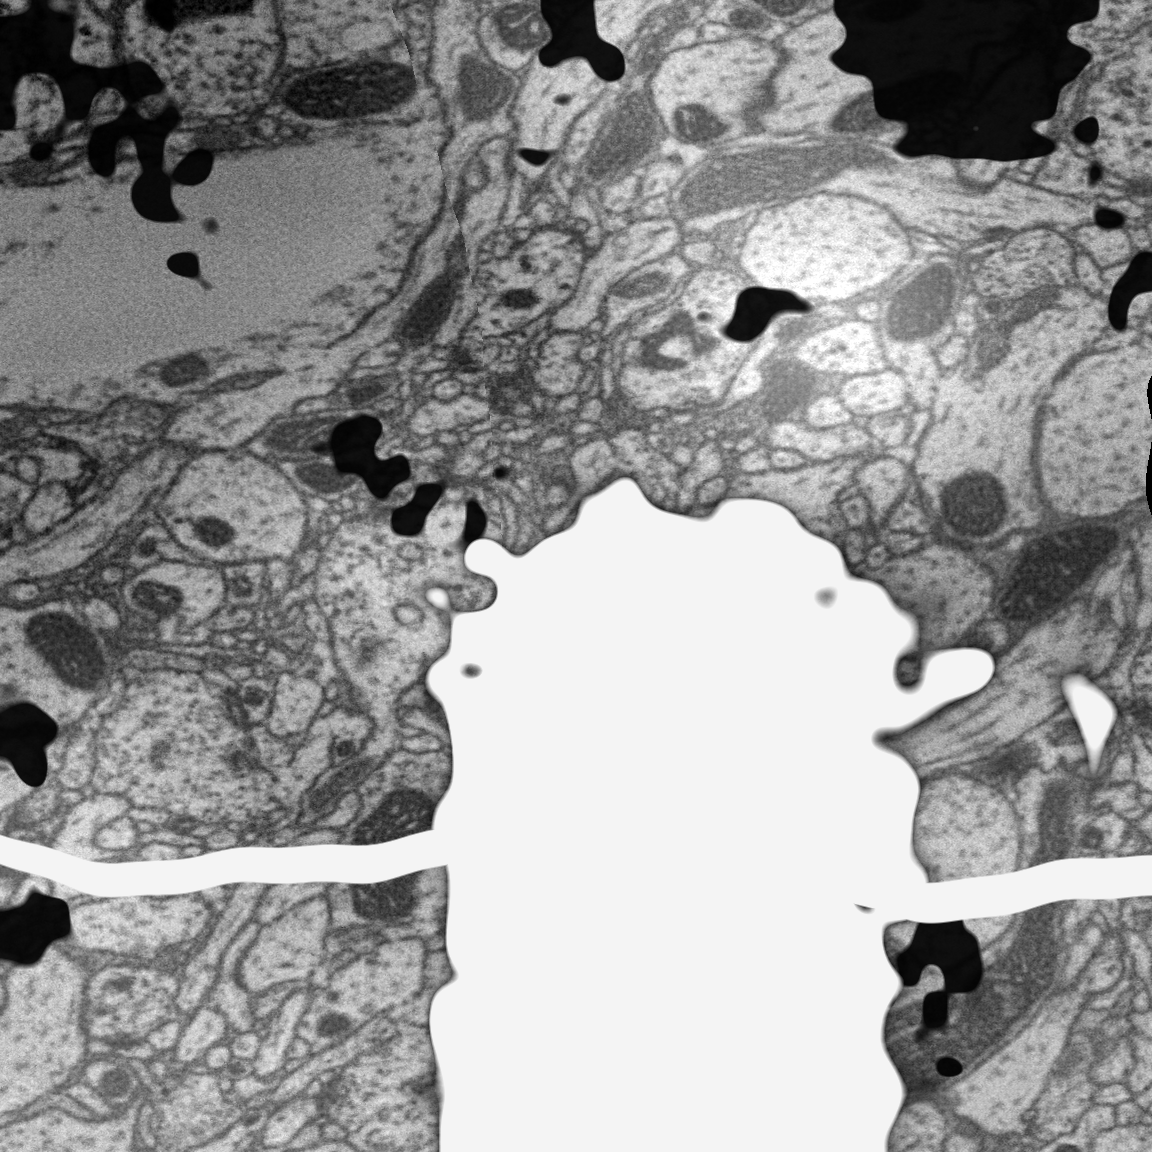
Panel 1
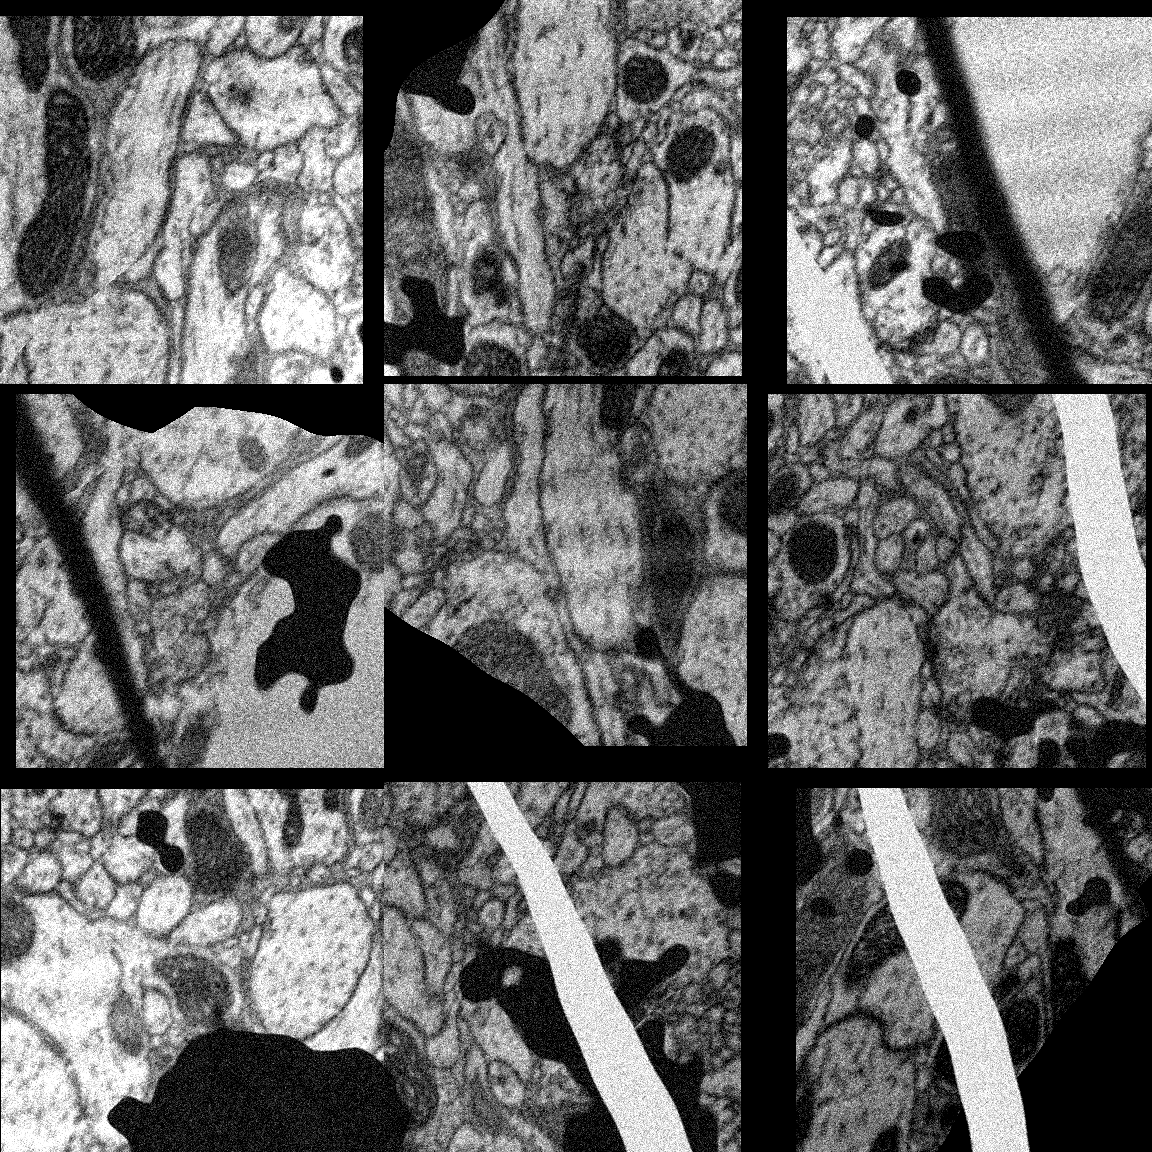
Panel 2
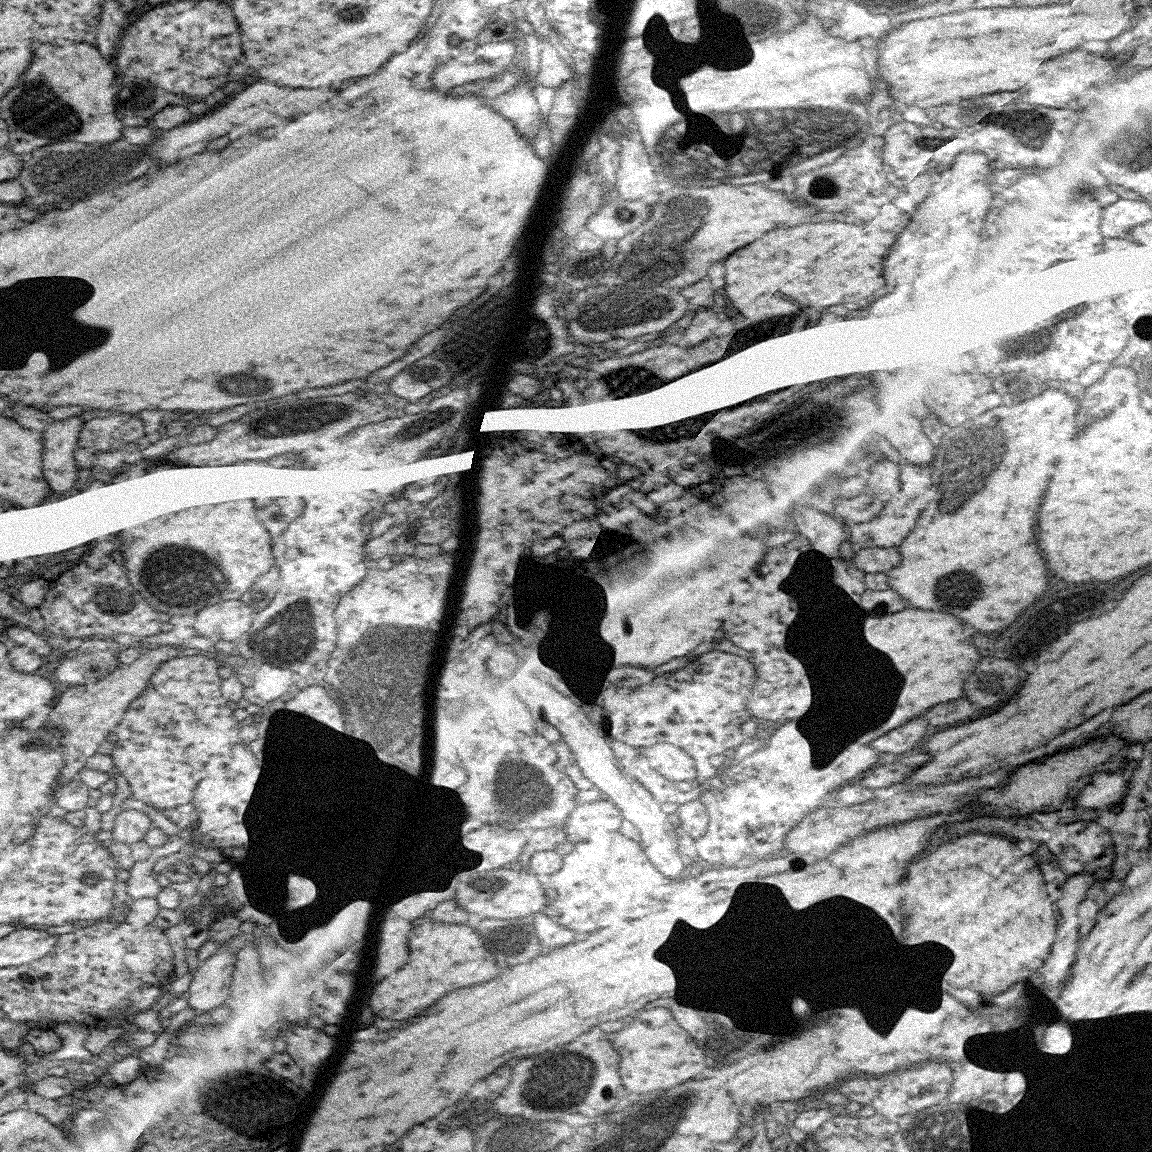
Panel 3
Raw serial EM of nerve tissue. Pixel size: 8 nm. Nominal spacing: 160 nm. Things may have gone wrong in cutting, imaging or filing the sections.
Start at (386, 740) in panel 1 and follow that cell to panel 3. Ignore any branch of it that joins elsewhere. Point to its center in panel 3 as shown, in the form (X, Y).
(417, 639)

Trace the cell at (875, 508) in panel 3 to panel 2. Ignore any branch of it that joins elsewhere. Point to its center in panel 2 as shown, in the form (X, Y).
(127, 860)

